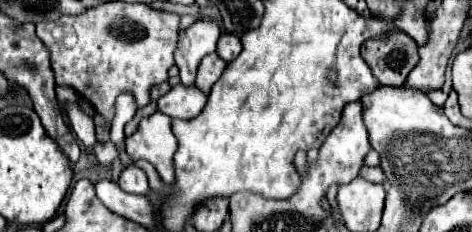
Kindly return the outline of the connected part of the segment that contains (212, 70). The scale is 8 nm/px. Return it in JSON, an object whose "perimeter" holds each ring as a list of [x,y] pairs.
{"perimeter":[[[209,53],[209,55],[203,57],[203,61],[199,63],[199,71],[197,71],[197,81],[195,81],[195,85],[197,85],[203,93],[209,93],[211,87],[215,85],[215,81],[221,77],[225,65],[227,65],[227,63],[225,63],[217,53]]]}

